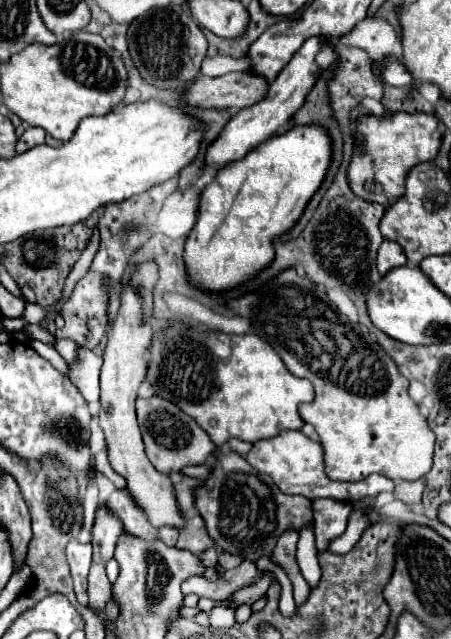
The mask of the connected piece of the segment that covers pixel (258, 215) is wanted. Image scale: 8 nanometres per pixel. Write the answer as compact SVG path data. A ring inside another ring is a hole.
M320 124L294 126L282 134L268 138L250 150L242 160L234 160L218 170L216 178L200 194L200 214L186 238L184 264L188 282L212 294L222 294L254 280L274 262L274 240L288 234L300 220L308 202L322 186L332 160L332 138Z

